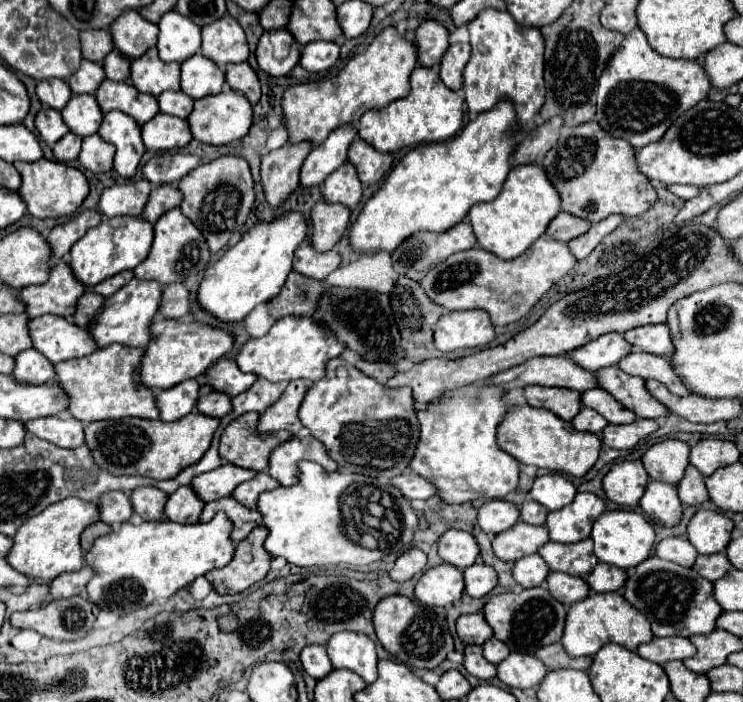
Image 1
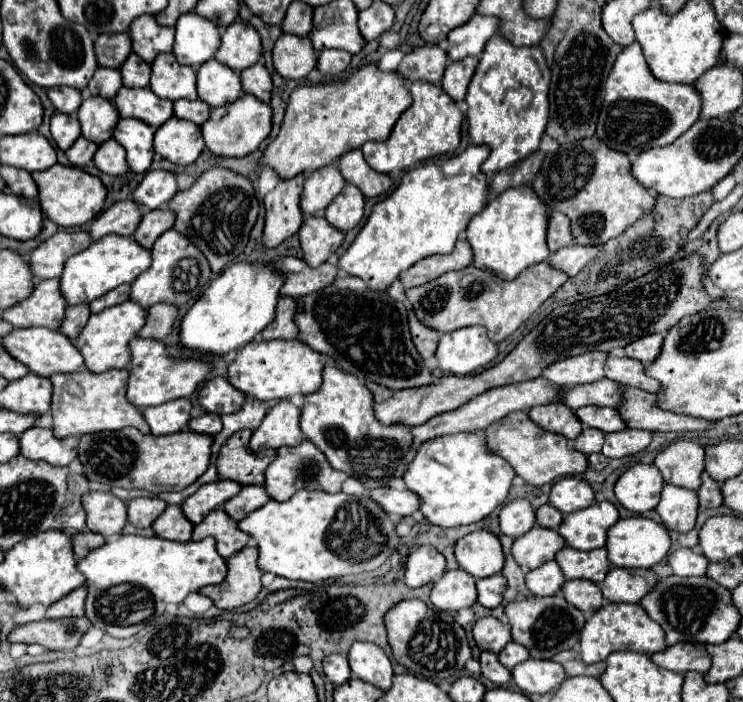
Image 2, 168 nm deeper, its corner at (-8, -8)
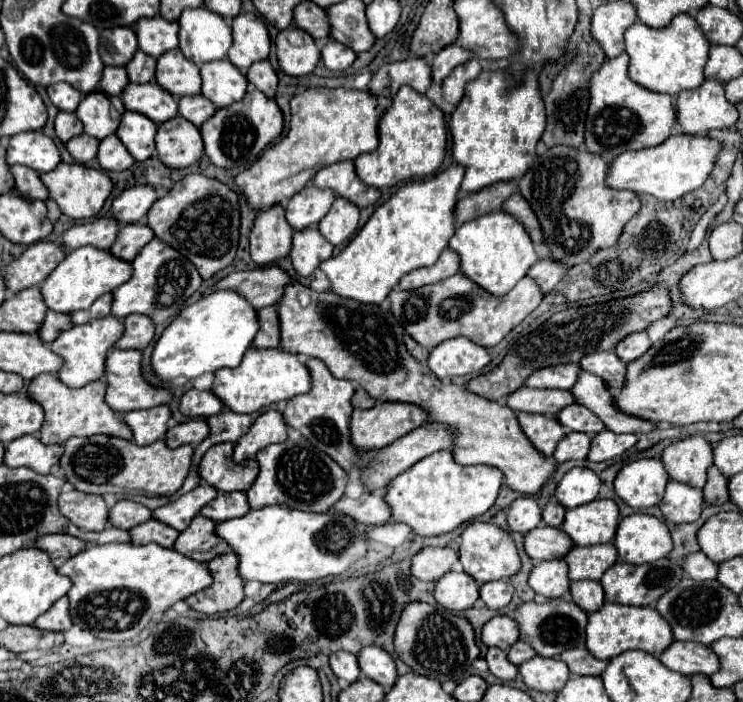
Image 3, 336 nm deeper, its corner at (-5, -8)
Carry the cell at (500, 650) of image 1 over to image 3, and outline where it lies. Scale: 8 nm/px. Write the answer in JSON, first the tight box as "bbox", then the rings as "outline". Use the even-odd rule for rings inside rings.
{"bbox":[507,641,535,665],"outline":[[[517,641],[517,643],[509,649],[509,653],[507,653],[507,659],[509,659],[513,665],[521,665],[523,661],[527,661],[527,659],[531,659],[531,657],[535,657],[535,649],[529,647],[529,645],[525,645],[523,641]]]}

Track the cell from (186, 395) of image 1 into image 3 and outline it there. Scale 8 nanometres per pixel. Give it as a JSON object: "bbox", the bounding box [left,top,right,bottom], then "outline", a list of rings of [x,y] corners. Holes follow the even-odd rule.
{"bbox":[123,405,171,445],"outline":[[[167,405],[143,411],[129,411],[123,415],[123,421],[133,429],[133,441],[137,445],[149,445],[153,441],[165,439],[169,419],[171,409]]]}

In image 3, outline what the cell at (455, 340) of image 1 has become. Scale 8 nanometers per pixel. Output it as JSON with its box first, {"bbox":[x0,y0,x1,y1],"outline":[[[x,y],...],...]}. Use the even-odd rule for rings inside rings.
{"bbox":[429,337,491,377],"outline":[[[453,337],[439,343],[429,355],[429,369],[439,377],[459,377],[479,373],[491,361],[485,347],[467,337]]]}

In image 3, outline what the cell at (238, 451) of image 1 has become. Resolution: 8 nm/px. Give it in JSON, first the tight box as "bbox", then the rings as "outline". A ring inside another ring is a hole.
{"bbox":[199,443,259,491],"outline":[[[233,443],[213,445],[199,465],[201,479],[219,491],[247,491],[257,473],[259,465],[255,459],[243,463],[233,461]]]}

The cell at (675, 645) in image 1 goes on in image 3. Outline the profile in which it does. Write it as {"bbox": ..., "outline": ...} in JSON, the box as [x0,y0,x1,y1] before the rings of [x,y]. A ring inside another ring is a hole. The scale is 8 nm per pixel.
{"bbox":[659,641,719,677],"outline":[[[675,641],[659,655],[659,661],[671,671],[679,671],[687,677],[695,673],[713,675],[719,669],[719,657],[711,651],[711,647],[687,641]]]}

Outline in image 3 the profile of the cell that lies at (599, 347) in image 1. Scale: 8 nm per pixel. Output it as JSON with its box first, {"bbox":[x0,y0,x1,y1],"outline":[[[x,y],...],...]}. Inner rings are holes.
{"bbox":[525,363,581,389],"outline":[[[575,363],[567,365],[553,365],[553,367],[543,367],[537,369],[535,373],[529,375],[525,381],[527,387],[537,387],[537,389],[571,389],[581,373],[581,367]]]}

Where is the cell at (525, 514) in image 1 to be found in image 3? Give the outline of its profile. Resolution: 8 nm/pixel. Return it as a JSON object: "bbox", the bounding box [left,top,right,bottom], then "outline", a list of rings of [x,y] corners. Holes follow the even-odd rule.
{"bbox":[543,503,565,527],"outline":[[[547,503],[543,507],[543,523],[545,525],[559,527],[563,523],[563,515],[565,515],[565,507],[559,503]]]}

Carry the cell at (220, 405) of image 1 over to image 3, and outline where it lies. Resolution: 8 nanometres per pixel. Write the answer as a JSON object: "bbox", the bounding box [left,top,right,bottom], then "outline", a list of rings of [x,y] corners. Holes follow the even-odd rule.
{"bbox":[165,419,209,447],"outline":[[[189,419],[185,423],[179,423],[171,427],[165,435],[165,443],[169,447],[179,447],[179,445],[197,445],[209,435],[209,425],[205,419]]]}

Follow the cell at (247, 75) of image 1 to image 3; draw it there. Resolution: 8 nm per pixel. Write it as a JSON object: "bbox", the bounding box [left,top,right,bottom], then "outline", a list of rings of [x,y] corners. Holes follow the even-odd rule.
{"bbox":[245,61,277,99],"outline":[[[261,61],[261,63],[253,63],[247,73],[245,73],[247,81],[257,87],[265,97],[273,99],[275,89],[277,89],[277,75],[273,71],[273,67],[269,65],[269,61]]]}

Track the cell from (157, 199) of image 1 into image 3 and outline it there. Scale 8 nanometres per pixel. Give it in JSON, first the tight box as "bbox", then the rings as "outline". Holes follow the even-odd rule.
{"bbox":[109,223,153,261],"outline":[[[133,223],[133,225],[123,225],[117,241],[113,243],[113,247],[109,249],[111,253],[115,253],[117,257],[125,259],[125,261],[133,261],[135,255],[153,239],[153,229],[147,223]]]}

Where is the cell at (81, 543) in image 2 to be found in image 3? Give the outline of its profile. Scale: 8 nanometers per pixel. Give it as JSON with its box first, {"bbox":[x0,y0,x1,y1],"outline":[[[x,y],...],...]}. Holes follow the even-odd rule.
{"bbox":[35,533,87,559],"outline":[[[57,533],[57,535],[41,537],[41,539],[37,539],[35,545],[37,545],[39,549],[49,551],[49,555],[51,555],[53,559],[59,559],[59,557],[69,559],[69,557],[81,553],[81,551],[87,547],[87,543],[85,543],[83,539],[73,537],[73,535],[69,535],[69,533]]]}

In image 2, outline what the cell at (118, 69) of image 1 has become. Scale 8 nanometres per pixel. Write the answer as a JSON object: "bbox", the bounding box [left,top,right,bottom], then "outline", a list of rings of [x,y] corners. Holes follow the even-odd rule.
{"bbox":[120,53,150,87],"outline":[[[132,53],[124,61],[120,71],[122,71],[122,79],[124,79],[126,87],[148,87],[148,83],[150,83],[150,63],[140,61],[140,57],[136,57],[136,53]]]}

